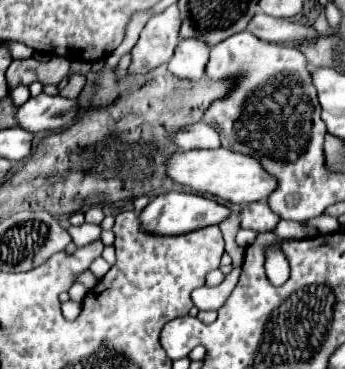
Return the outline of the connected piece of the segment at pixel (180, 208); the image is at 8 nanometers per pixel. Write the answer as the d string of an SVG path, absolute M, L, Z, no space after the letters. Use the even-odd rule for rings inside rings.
M167 192L167 194L159 194L155 196L145 210L139 214L139 222L141 222L141 230L145 230L147 234L155 234L155 236L181 236L211 224L219 224L223 218L229 216L229 208L215 202L213 198L201 196L201 194L185 194L185 192Z

